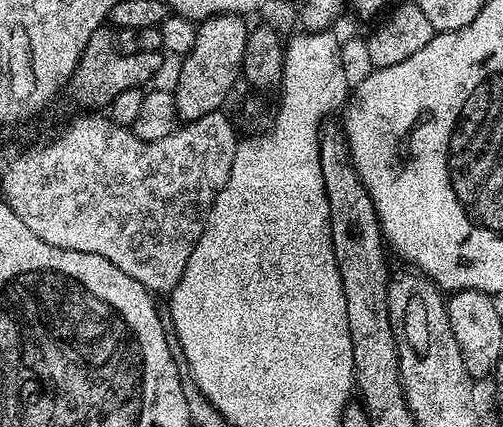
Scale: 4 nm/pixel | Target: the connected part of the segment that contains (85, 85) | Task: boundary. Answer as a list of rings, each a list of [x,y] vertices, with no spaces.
[[[102,25],[95,33],[91,33],[87,45],[81,51],[81,59],[73,71],[71,90],[74,101],[85,106],[82,108],[108,108],[124,90],[144,88],[144,83],[161,67],[161,51],[139,51],[137,55],[124,56],[114,47],[114,36],[108,26]]]

